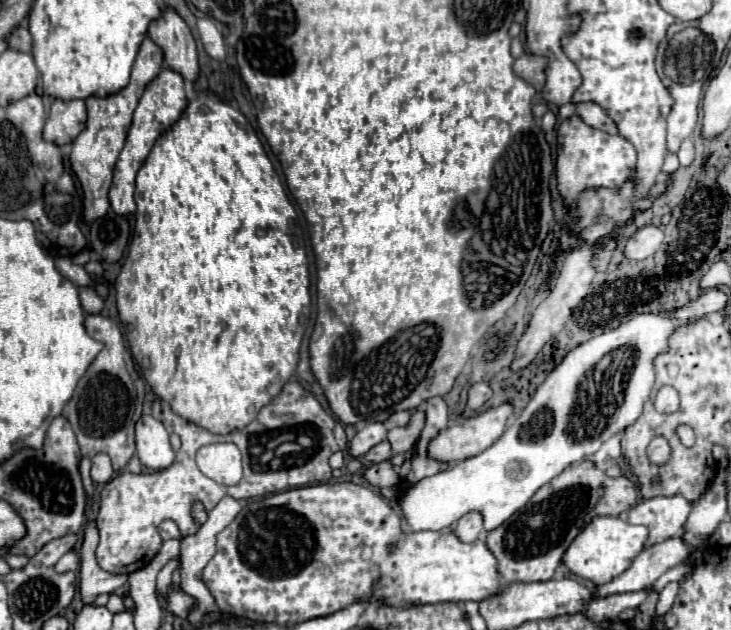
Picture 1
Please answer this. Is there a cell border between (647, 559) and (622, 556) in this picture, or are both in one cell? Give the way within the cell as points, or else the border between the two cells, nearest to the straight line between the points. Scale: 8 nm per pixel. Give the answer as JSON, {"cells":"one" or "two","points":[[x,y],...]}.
{"cells":"two","points":[[592,586],[607,584],[615,577],[620,576],[622,572],[625,572],[631,566],[632,560],[645,549]]}

